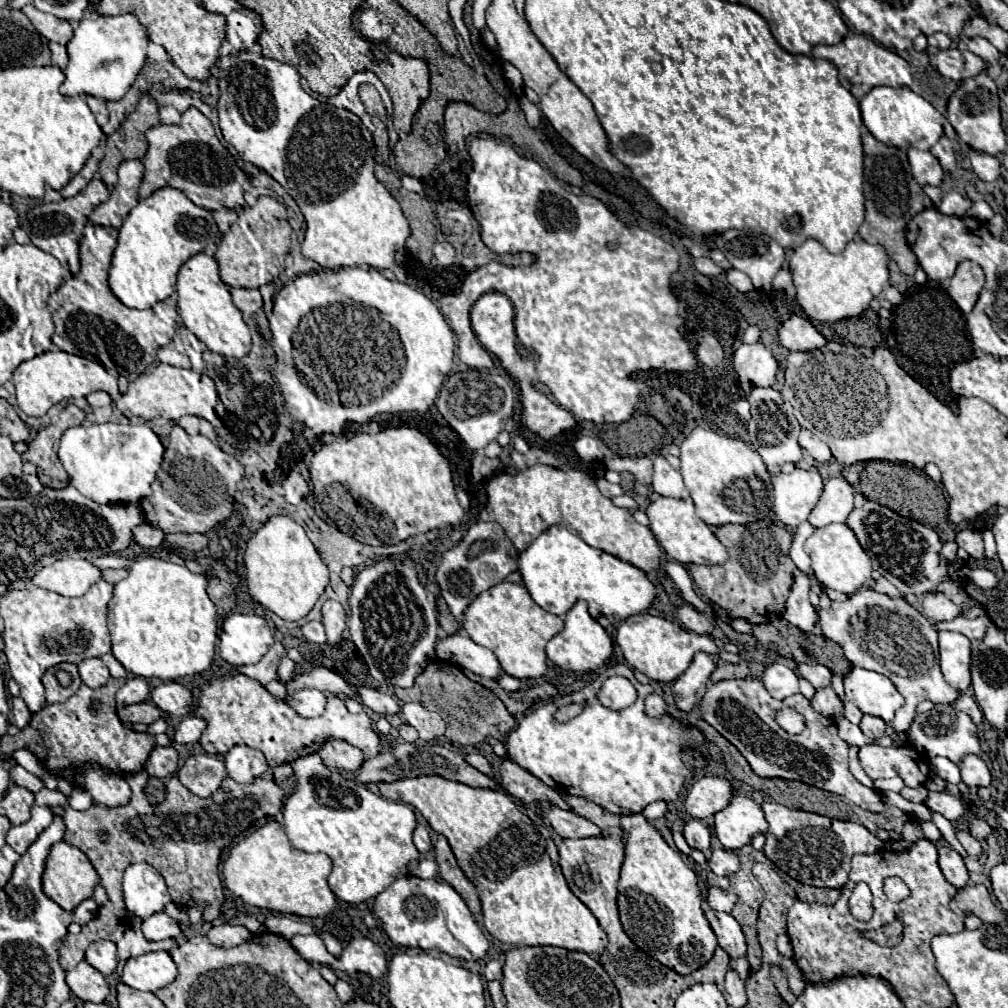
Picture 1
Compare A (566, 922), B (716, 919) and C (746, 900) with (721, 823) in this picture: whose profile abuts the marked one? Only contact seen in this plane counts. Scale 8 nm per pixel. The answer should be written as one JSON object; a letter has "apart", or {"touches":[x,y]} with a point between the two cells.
{"A":"apart","B":"apart","C":{"touches":[742,846]}}

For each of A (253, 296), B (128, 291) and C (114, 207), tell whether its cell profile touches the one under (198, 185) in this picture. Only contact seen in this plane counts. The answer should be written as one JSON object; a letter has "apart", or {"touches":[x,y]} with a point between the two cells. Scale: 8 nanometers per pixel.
{"A":"apart","B":{"touches":[179,190]},"C":{"touches":[139,187]}}

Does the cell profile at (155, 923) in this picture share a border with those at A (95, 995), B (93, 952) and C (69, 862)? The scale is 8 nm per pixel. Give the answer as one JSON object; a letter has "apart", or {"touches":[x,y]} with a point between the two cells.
{"A":"apart","B":"apart","C":"apart"}

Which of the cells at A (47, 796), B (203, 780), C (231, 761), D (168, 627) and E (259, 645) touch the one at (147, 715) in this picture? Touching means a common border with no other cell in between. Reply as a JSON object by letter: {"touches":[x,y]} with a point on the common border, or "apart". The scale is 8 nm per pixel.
{"A":"apart","B":"apart","C":"apart","D":"apart","E":"apart"}

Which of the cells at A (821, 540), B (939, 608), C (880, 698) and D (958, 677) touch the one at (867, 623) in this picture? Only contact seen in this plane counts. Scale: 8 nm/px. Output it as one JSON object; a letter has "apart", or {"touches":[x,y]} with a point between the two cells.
{"A":{"touches":[858,590]},"B":{"touches":[925,615]},"C":{"touches":[891,682]},"D":{"touches":[946,680]}}

